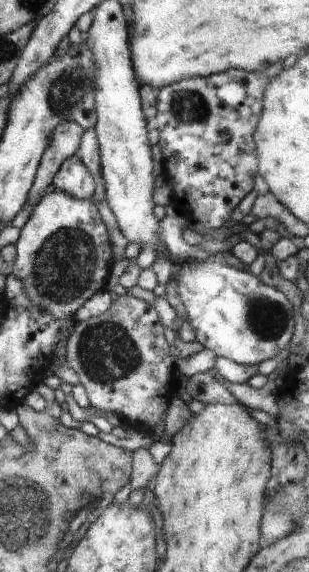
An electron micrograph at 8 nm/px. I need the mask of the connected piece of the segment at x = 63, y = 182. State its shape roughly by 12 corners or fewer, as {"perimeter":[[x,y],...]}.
{"perimeter":[[80,154],[65,161],[55,177],[57,190],[93,199],[97,179]]}

